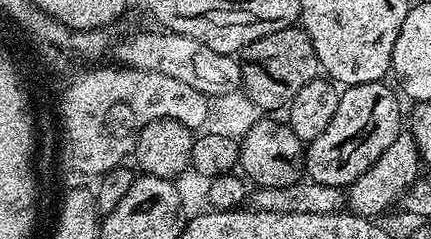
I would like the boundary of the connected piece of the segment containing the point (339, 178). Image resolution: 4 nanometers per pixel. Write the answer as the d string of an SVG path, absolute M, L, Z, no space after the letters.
M384 81L347 86L340 102L322 135L307 142L304 151L304 173L307 180L323 185L351 185L358 175L366 172L402 136L400 129L400 101L397 90Z

